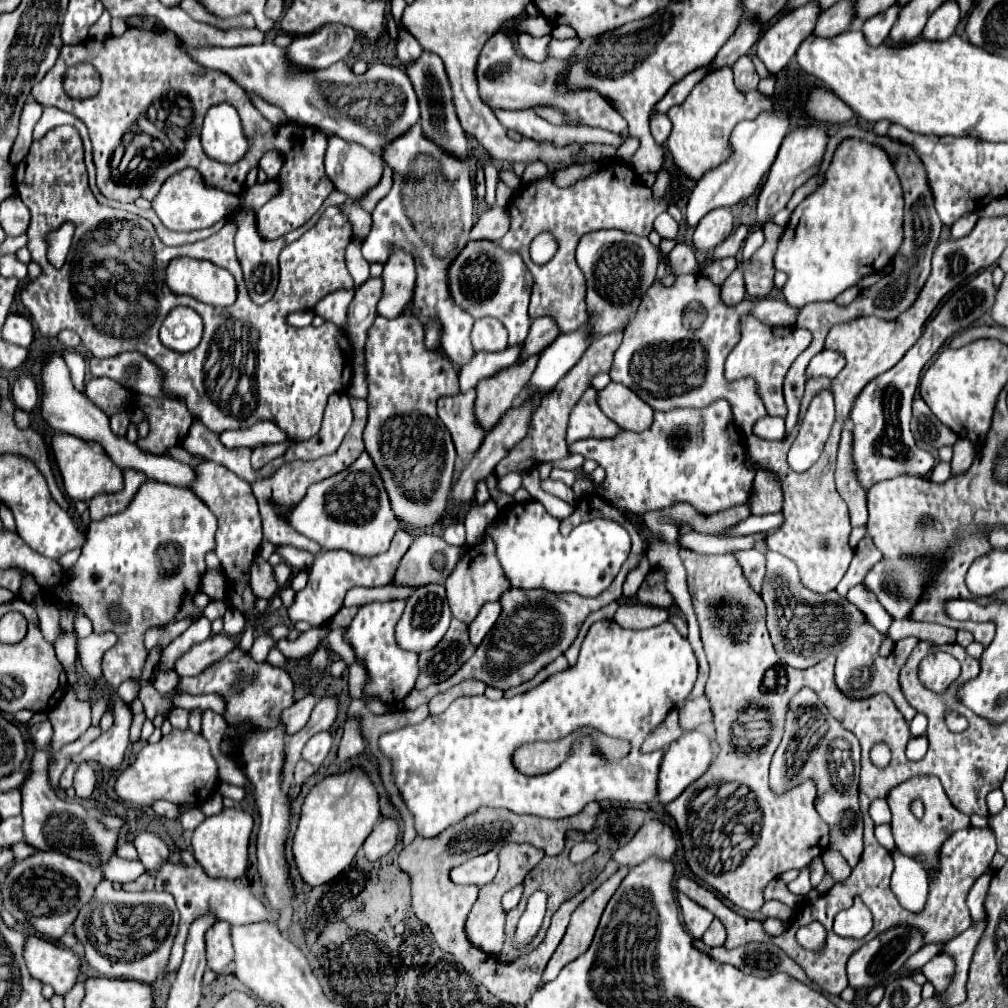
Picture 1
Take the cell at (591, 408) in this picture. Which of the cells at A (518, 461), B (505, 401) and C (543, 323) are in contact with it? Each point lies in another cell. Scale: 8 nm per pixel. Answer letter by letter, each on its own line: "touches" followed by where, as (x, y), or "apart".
A: touches (569, 415)
B: apart
C: apart

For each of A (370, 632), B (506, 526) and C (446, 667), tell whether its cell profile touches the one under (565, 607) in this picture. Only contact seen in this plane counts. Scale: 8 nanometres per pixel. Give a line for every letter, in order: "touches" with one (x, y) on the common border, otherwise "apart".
A: touches (406, 694)
B: touches (555, 593)
C: touches (451, 675)

